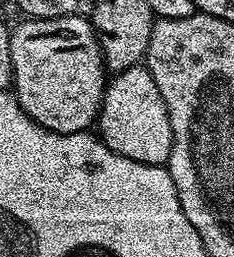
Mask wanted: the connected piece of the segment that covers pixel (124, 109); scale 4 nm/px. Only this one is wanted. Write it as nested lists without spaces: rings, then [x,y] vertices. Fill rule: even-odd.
[[[140,64],[133,68],[125,68],[108,81],[103,91],[103,103],[99,109],[98,126],[98,137],[102,138],[104,144],[113,152],[117,152],[129,160],[137,160],[137,164],[167,165],[173,148],[173,132],[169,124],[169,112],[165,108],[165,100],[161,96],[161,91],[157,88],[157,80],[153,80],[146,65]]]

